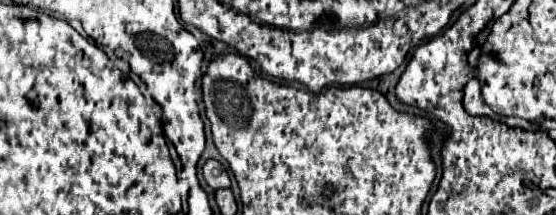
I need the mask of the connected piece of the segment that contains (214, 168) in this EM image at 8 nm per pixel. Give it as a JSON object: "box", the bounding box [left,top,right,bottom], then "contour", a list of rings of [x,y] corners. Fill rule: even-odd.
{"box":[202,160,230,190],"contour":[[[208,160],[202,168],[204,172],[204,180],[208,182],[210,188],[218,190],[218,188],[230,188],[230,176],[224,170],[224,166],[218,160]]]}

